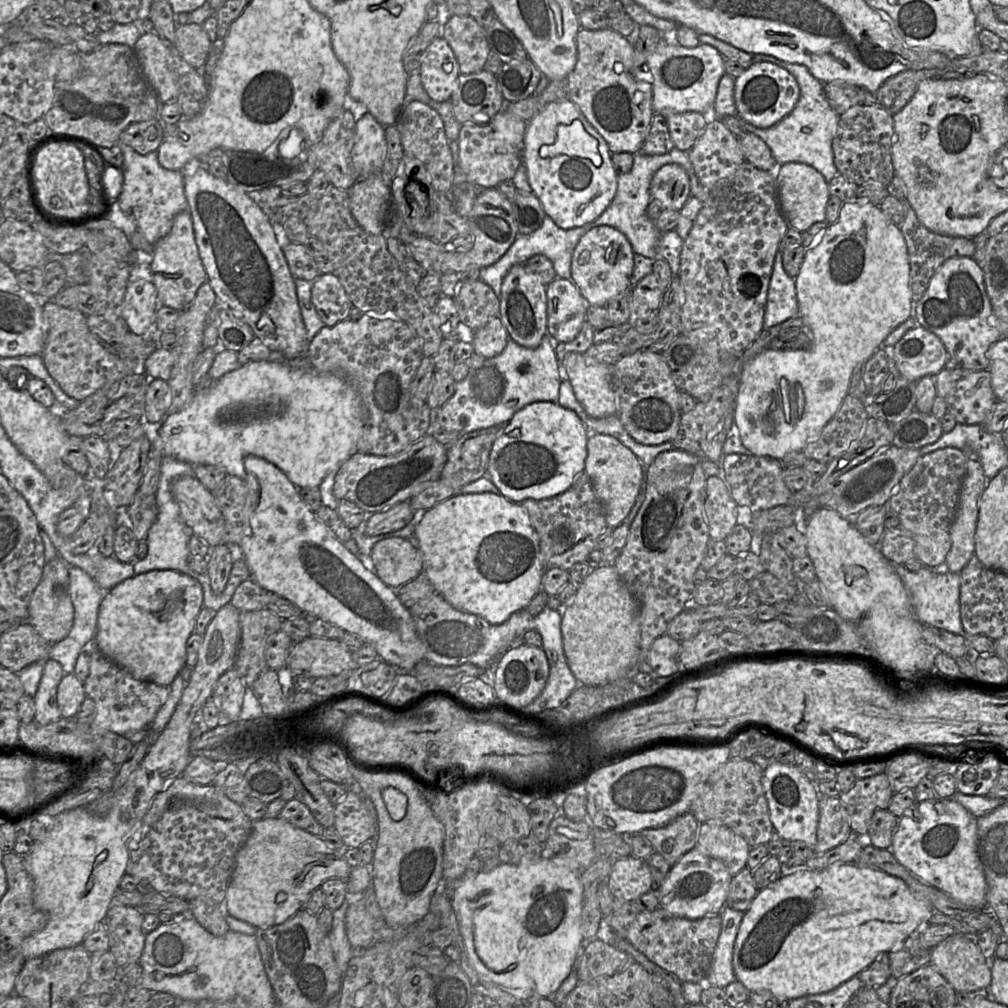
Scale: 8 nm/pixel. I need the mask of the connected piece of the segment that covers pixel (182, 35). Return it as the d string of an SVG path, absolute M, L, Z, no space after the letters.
M195 23L176 24L175 44L181 57L196 70L203 68L212 46L203 25Z

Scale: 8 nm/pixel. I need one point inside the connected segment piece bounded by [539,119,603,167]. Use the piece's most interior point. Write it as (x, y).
(573, 140)

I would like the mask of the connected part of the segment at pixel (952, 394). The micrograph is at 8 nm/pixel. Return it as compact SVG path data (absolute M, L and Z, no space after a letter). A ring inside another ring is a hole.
M962 367L954 370L944 368L936 375L936 393L944 399L947 411L954 416L957 423L966 425L983 425L997 401L988 370L971 371Z

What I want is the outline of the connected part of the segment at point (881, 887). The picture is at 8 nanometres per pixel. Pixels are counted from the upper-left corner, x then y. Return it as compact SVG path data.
M857 863L833 864L821 870L811 870L806 865L784 869L784 874L778 880L759 890L744 914L733 952L736 981L741 982L749 991L768 991L780 999L787 1000L830 992L852 977L857 976L879 955L896 950L911 934L918 933L921 928L928 924L933 911L929 903L916 898L907 884L900 878Z

